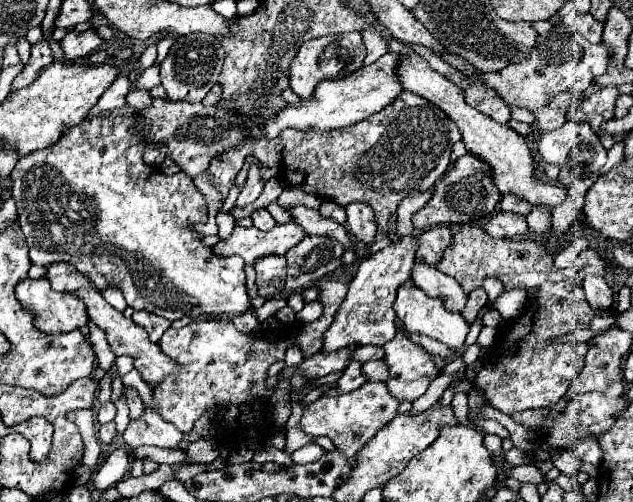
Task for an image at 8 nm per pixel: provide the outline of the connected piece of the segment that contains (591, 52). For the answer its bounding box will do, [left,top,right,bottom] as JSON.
[482,25,610,111]

